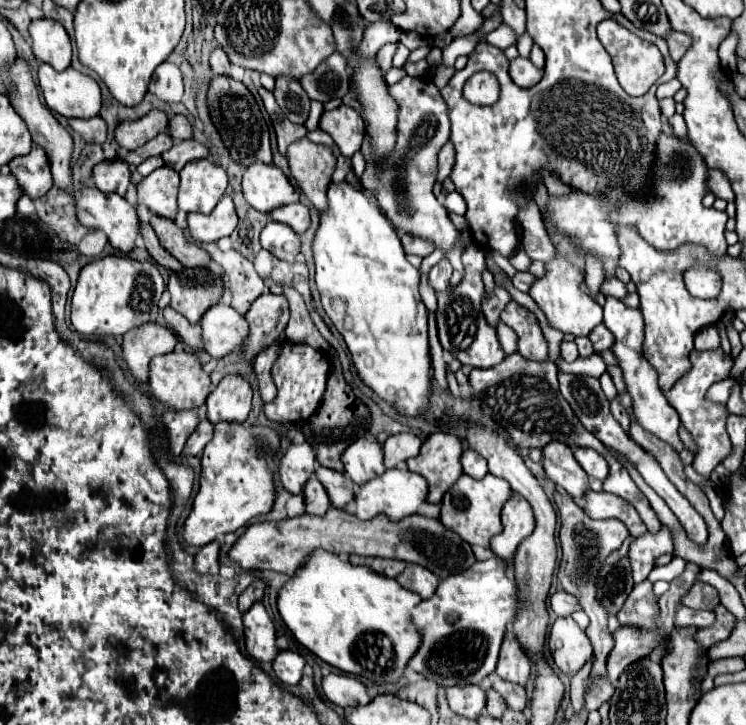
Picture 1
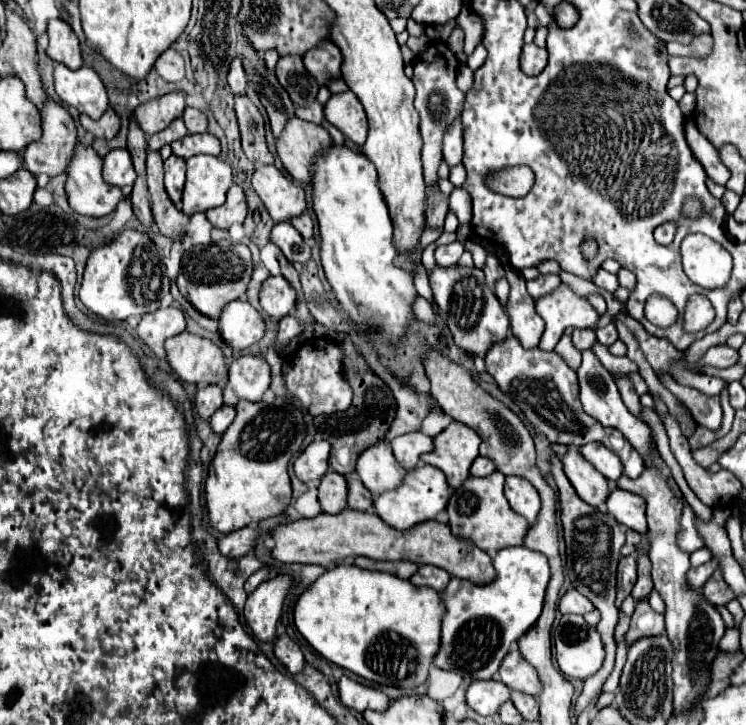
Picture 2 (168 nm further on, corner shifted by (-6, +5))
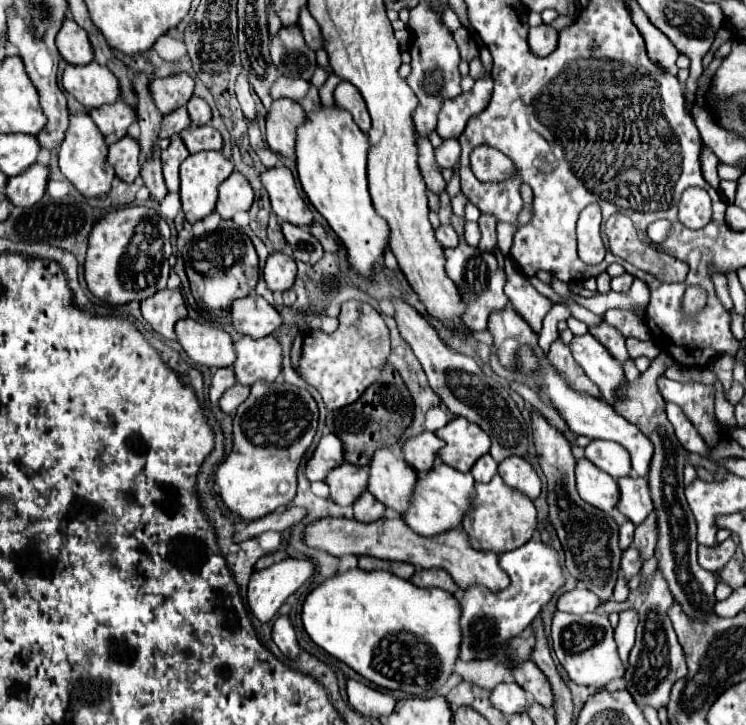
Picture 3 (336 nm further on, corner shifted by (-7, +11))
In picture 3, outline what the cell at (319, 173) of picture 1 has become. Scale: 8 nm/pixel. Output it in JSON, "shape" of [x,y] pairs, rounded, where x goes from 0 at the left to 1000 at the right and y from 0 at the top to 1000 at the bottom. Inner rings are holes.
{"shape":[[[373,135],[357,157],[357,193],[359,201],[386,218],[397,218],[397,174],[405,171],[410,154],[405,146],[389,135]]]}

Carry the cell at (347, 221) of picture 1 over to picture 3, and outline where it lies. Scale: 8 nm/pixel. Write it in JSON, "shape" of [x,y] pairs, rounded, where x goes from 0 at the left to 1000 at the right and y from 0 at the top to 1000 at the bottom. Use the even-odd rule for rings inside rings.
{"shape":[[[426,146],[410,154],[410,166],[397,177],[397,229],[408,268],[418,284],[437,301],[450,326],[466,345],[466,361],[472,372],[485,381],[499,381],[499,367],[515,350],[520,339],[520,309],[499,287],[493,248],[491,248],[491,215],[493,190],[475,171],[472,157],[453,149]]]}

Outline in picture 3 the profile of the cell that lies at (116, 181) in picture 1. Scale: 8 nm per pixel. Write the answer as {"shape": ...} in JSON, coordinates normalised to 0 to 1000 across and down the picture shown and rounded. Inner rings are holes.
{"shape":[[[166,188],[164,193],[147,199],[145,221],[155,234],[155,243],[166,251],[180,251],[180,246],[188,240],[188,201],[185,193],[177,188]]]}

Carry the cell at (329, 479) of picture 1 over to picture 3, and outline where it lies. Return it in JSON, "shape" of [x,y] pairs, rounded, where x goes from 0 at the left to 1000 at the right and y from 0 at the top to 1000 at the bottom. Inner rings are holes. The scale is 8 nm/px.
{"shape":[[[488,679],[475,695],[475,714],[480,720],[501,720],[515,712],[515,695],[509,695],[496,679]]]}

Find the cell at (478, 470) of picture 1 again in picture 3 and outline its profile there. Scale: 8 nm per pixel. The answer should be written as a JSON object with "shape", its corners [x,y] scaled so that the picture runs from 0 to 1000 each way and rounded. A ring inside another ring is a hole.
{"shape":[[[649,626],[635,643],[633,643],[633,657],[638,665],[657,665],[660,657],[665,654],[668,648],[668,640],[662,637],[662,632],[657,626]]]}

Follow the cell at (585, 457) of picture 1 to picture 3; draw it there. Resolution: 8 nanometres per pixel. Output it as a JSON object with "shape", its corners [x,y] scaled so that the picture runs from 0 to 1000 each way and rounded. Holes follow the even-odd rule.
{"shape":[[[794,607],[786,615],[786,632],[804,648],[815,651],[820,659],[842,657],[847,648],[842,623],[836,623],[831,612],[820,612],[815,607]]]}

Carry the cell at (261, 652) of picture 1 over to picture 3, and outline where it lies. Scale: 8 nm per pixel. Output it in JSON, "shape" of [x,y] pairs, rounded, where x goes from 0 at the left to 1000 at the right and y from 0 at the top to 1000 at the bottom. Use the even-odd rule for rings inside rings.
{"shape":[[[383,770],[362,783],[343,786],[332,806],[332,836],[349,858],[367,852],[381,828],[394,819],[416,794],[421,778],[413,770]]]}

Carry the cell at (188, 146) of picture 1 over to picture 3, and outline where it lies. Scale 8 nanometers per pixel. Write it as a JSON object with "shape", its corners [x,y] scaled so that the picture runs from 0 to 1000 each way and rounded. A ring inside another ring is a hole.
{"shape":[[[282,171],[268,177],[249,177],[241,188],[249,204],[255,207],[255,212],[273,210],[273,207],[298,207],[298,188]]]}

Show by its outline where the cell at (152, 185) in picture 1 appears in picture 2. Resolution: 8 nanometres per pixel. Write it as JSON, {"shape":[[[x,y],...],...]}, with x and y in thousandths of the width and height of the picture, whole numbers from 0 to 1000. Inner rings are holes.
{"shape":[[[229,212],[221,221],[221,262],[235,281],[243,279],[245,254],[248,254],[248,221]]]}

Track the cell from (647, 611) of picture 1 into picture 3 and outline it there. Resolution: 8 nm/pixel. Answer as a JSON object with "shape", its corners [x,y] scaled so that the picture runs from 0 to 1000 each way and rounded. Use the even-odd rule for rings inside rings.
{"shape":[[[879,706],[869,709],[869,714],[853,728],[853,737],[850,737],[850,756],[858,759],[858,764],[866,770],[871,770],[877,764],[877,756],[879,756],[879,748],[882,748],[882,720],[879,720]]]}

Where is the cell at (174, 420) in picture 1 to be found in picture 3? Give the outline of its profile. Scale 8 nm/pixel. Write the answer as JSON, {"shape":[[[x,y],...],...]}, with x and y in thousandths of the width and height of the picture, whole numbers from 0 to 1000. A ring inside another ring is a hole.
{"shape":[[[292,508],[284,530],[282,530],[282,554],[292,557],[292,549],[300,543],[300,538],[306,538],[311,530],[316,530],[316,519],[311,513],[311,508]]]}

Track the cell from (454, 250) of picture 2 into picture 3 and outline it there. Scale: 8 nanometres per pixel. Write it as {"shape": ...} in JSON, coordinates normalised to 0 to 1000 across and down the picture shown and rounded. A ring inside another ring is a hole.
{"shape":[[[590,309],[590,314],[584,314],[584,328],[592,334],[595,342],[606,342],[614,337],[614,323],[603,309]]]}

